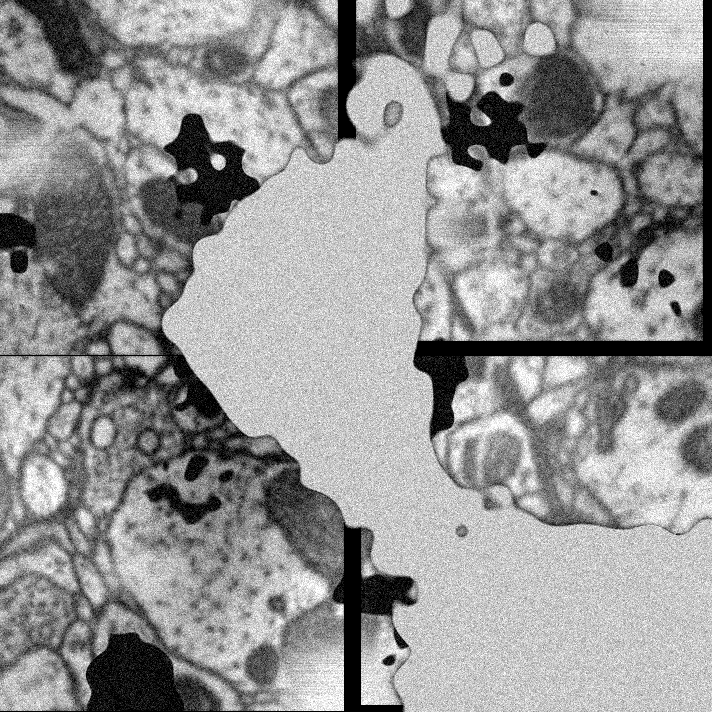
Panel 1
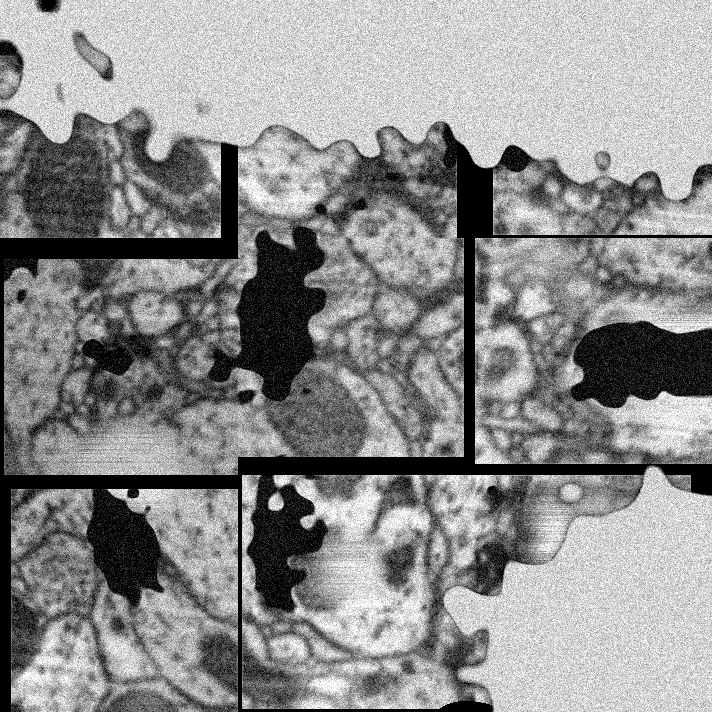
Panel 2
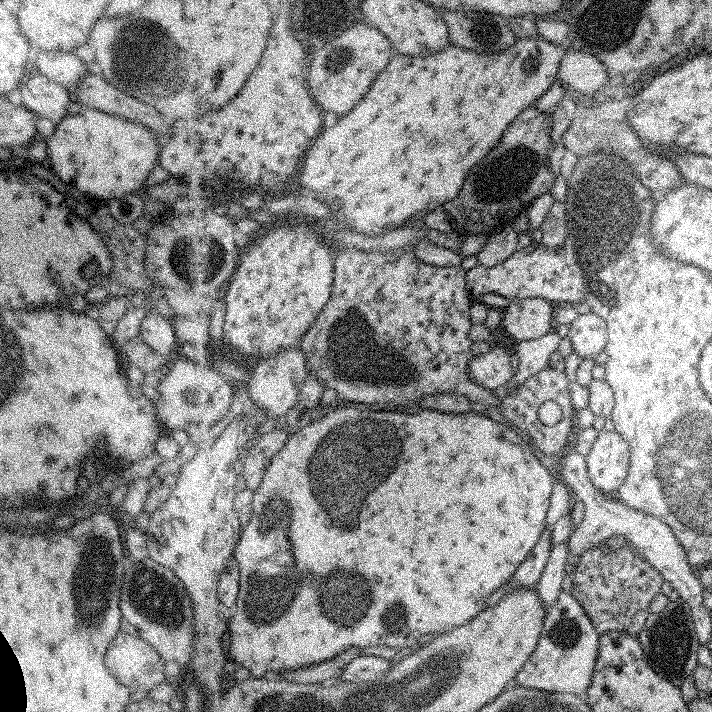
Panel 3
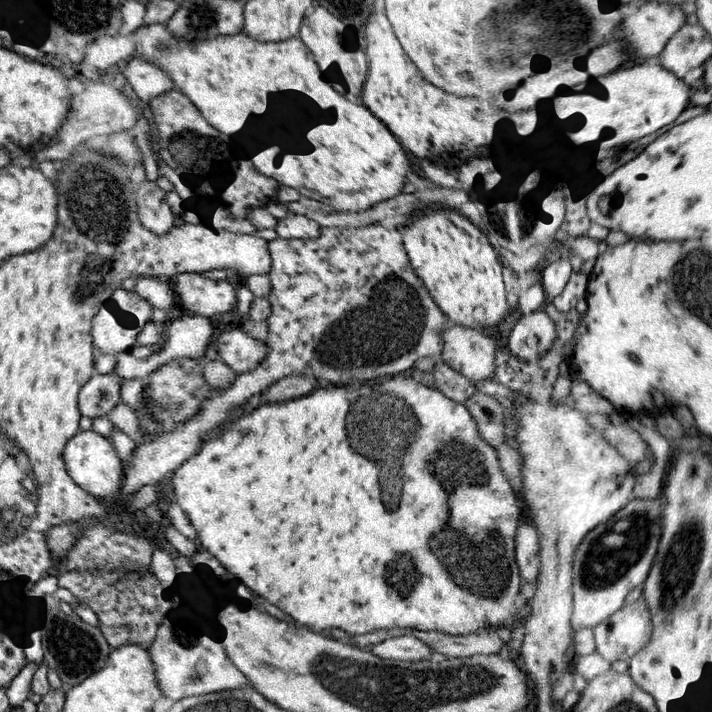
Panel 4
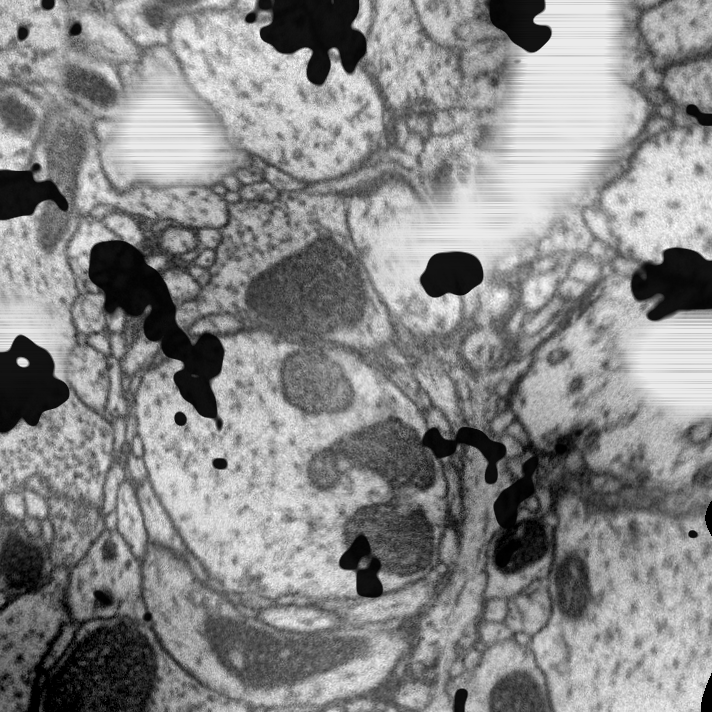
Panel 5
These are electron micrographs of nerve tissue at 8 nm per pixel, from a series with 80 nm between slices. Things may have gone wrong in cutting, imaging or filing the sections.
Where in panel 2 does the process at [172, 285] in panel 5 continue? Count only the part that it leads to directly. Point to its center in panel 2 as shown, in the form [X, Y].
[199, 362]

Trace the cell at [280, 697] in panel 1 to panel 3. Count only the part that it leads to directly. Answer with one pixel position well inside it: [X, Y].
[332, 669]

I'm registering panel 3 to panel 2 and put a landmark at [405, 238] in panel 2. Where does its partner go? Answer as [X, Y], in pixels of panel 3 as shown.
[276, 285]

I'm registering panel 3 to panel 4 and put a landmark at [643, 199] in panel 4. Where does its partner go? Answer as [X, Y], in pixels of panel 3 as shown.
[54, 264]

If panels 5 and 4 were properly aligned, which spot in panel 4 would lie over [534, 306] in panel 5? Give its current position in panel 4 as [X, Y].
[558, 292]

